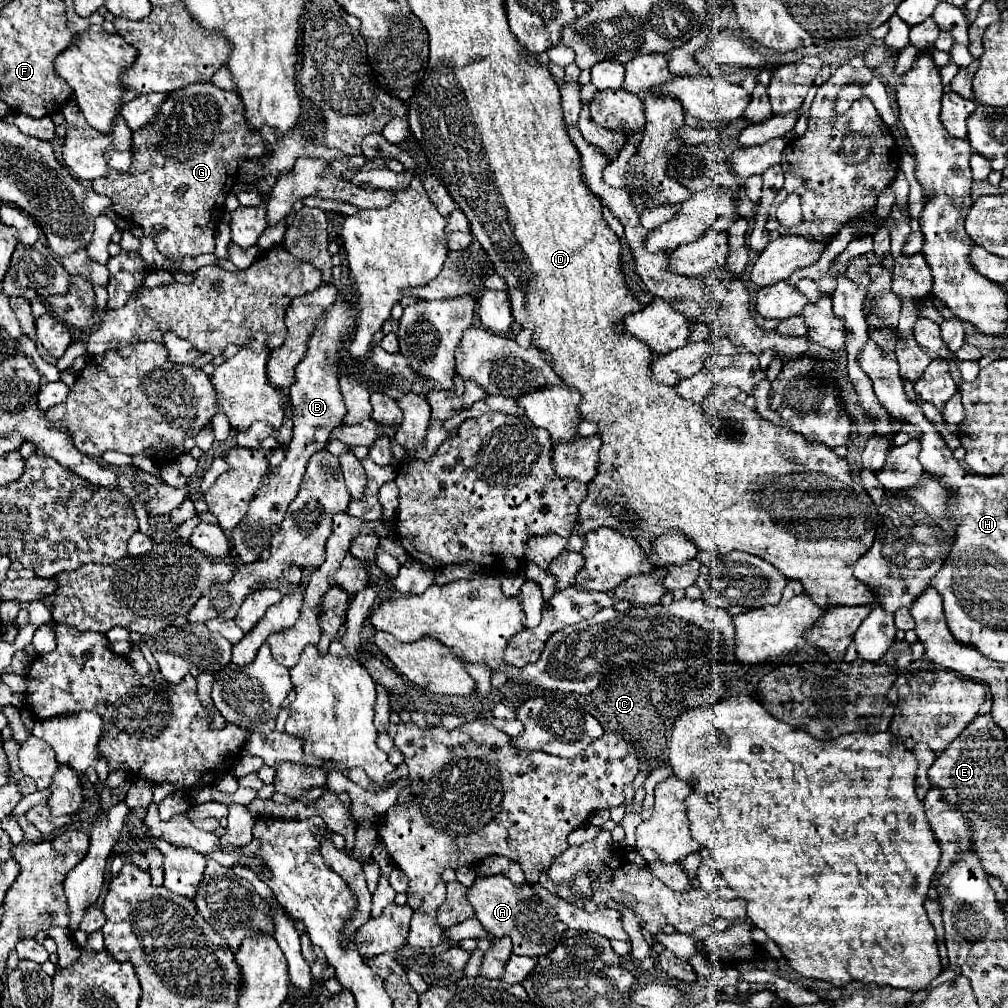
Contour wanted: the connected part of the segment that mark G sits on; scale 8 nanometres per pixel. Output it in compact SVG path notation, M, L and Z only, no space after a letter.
M192 84L182 90L174 90L168 94L166 102L160 106L158 114L152 122L138 128L134 132L134 160L128 172L110 170L106 178L98 178L92 182L92 188L98 194L112 198L112 208L122 218L138 224L148 236L154 226L162 226L164 230L154 238L156 248L166 258L182 258L182 256L198 256L214 250L214 234L224 216L224 210L218 206L224 204L226 196L234 184L234 158L244 140L244 106L242 100L234 92L226 92L216 88L214 84Z

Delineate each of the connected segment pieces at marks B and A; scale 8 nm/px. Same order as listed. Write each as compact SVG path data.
M336 300L332 310L320 318L318 328L308 342L308 352L304 360L296 366L296 382L288 390L292 400L294 434L292 434L292 442L288 444L286 458L276 472L270 472L268 482L256 492L246 518L232 532L234 550L242 562L254 562L260 556L260 552L270 544L270 528L284 520L288 504L298 494L298 486L302 482L306 462L310 460L312 454L316 454L326 446L330 430L334 430L334 426L340 426L346 416L346 406L338 386L336 354L342 348L342 340L346 340L346 336L352 332L352 326L354 326L354 310L350 306L344 306L340 300Z
M484 876L474 882L468 890L468 900L474 906L476 918L490 934L490 938L504 938L508 936L514 944L514 954L518 956L544 956L558 944L560 936L564 934L566 926L558 920L554 908L540 900L530 884L516 886L506 876Z

